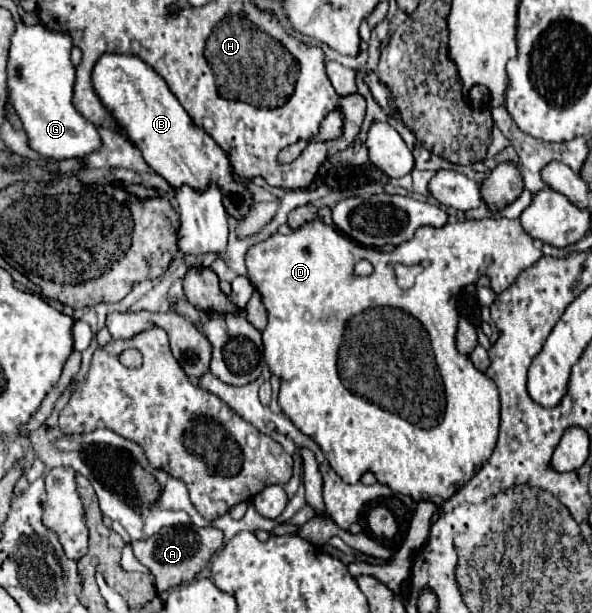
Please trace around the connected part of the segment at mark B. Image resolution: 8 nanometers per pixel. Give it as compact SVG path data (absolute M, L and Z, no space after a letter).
M106 53L94 67L92 83L106 109L142 151L144 161L172 187L180 189L182 185L188 185L194 191L204 193L214 183L222 191L222 205L230 217L242 221L250 213L252 193L244 183L234 179L236 173L228 153L188 117L184 107L170 93L166 81L152 67L138 57Z

